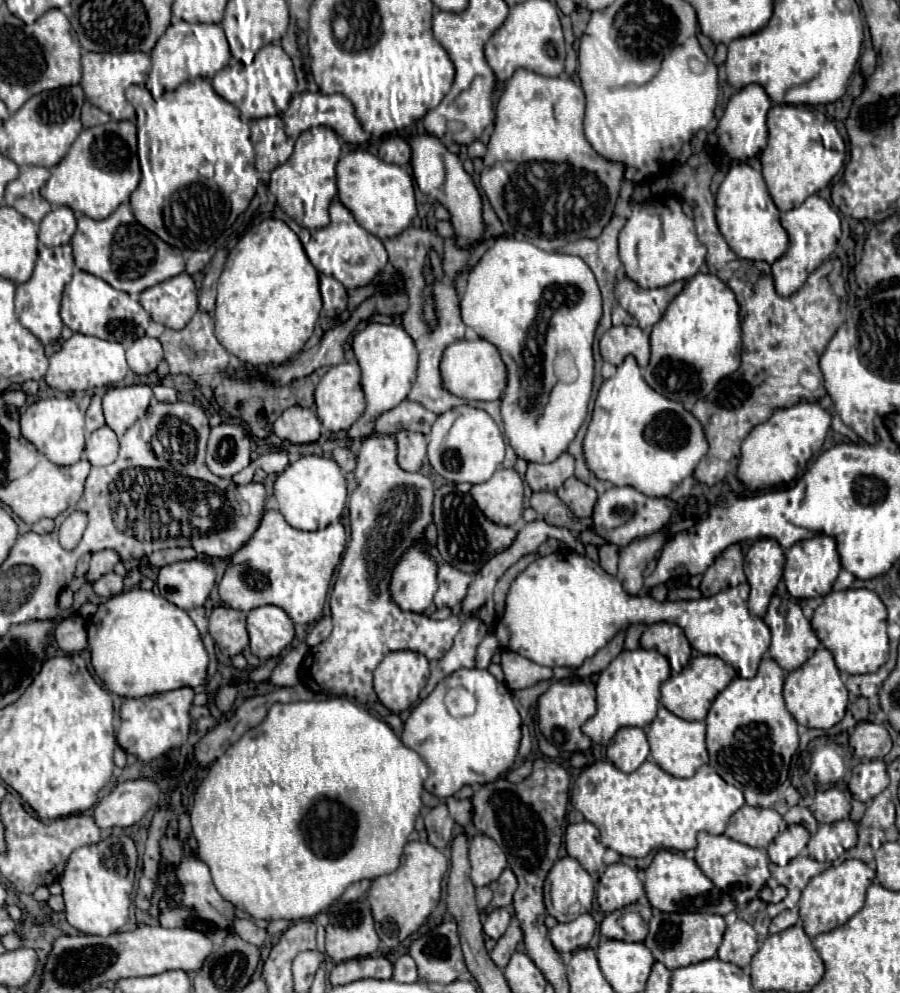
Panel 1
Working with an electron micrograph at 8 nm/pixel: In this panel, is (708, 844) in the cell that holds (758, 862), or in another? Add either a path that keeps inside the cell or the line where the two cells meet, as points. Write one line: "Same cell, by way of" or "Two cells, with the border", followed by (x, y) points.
Same cell, by way of (761, 857)

